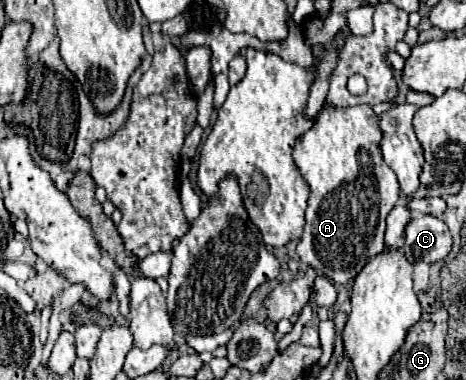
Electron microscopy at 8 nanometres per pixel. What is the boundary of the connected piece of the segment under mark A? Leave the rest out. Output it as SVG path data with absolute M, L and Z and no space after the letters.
M326 103L316 115L314 125L296 141L294 145L294 163L302 179L310 187L308 207L306 207L306 225L298 243L298 257L308 263L318 275L328 277L334 283L348 283L354 279L370 261L384 251L384 219L394 209L400 199L400 187L394 171L386 167L380 153L382 131L378 127L378 117L370 105L354 107L332 107Z

